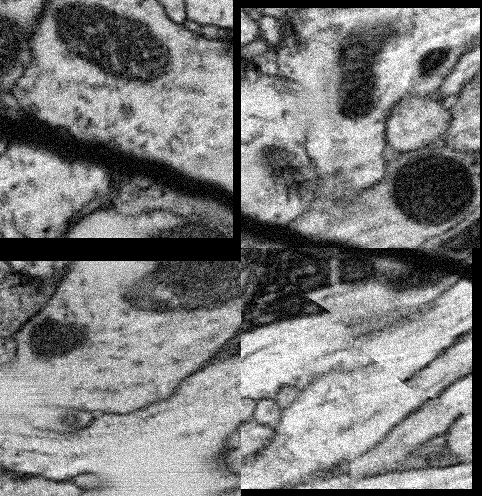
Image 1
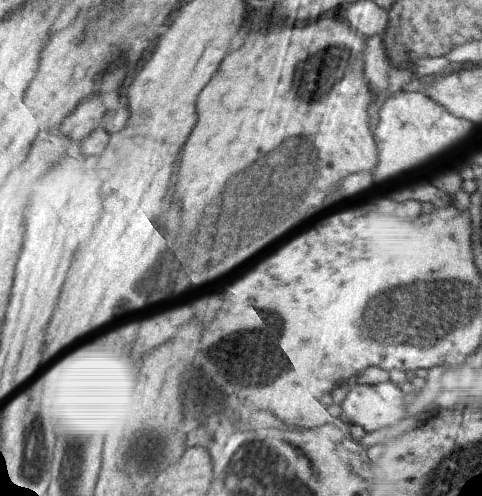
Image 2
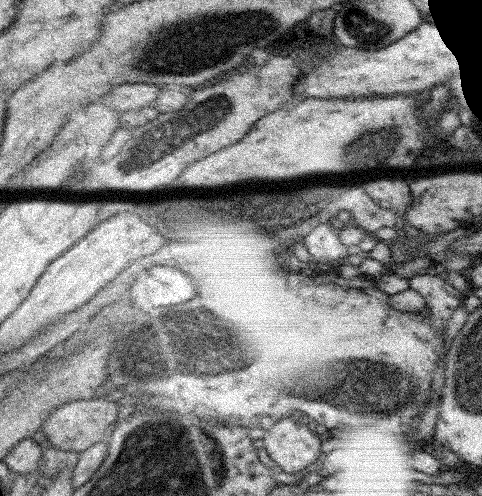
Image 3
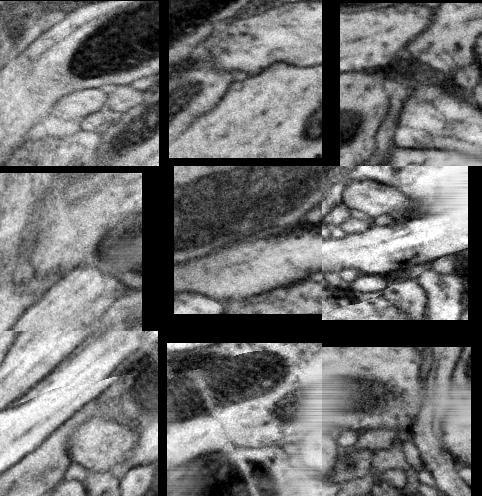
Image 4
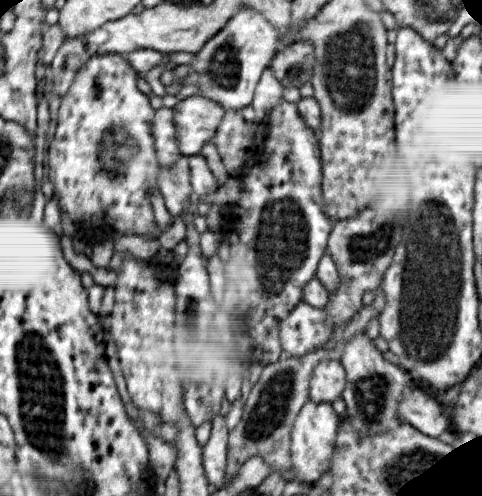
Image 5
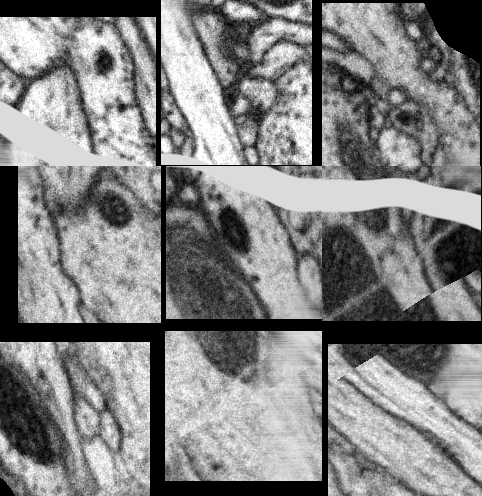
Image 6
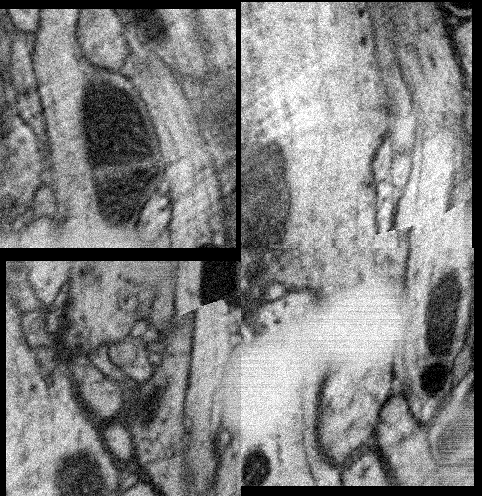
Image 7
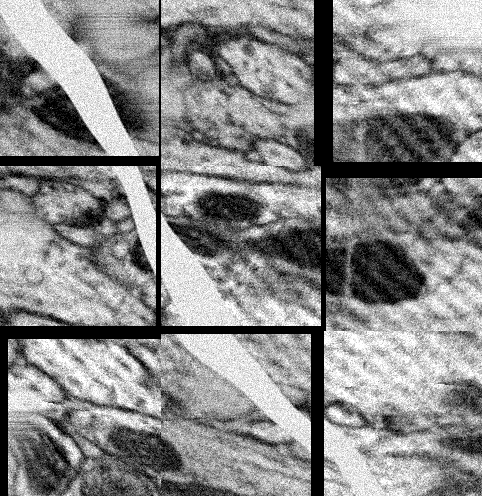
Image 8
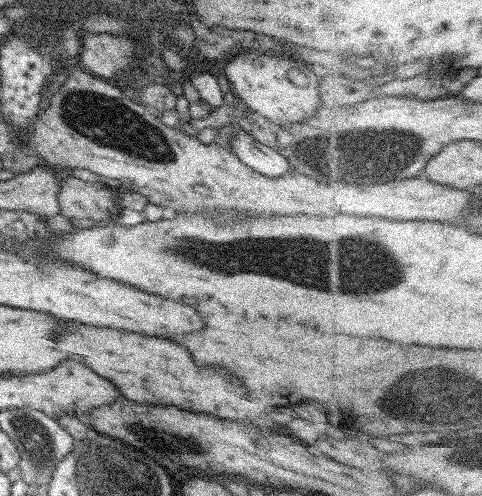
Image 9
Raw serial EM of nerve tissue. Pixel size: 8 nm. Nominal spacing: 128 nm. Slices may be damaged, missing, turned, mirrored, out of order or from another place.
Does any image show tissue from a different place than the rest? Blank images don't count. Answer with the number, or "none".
5

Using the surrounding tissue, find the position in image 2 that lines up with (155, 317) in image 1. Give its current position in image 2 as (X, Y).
(272, 136)

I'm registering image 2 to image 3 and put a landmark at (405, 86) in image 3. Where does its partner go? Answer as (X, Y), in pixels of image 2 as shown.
(314, 16)

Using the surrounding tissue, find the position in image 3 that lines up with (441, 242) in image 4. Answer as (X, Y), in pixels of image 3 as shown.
(463, 250)

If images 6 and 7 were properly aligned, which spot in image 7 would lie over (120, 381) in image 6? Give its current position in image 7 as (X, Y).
(351, 206)

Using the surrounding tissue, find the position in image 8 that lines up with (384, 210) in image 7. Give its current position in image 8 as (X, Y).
(256, 427)

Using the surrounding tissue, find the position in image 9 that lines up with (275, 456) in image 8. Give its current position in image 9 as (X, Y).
(294, 450)

